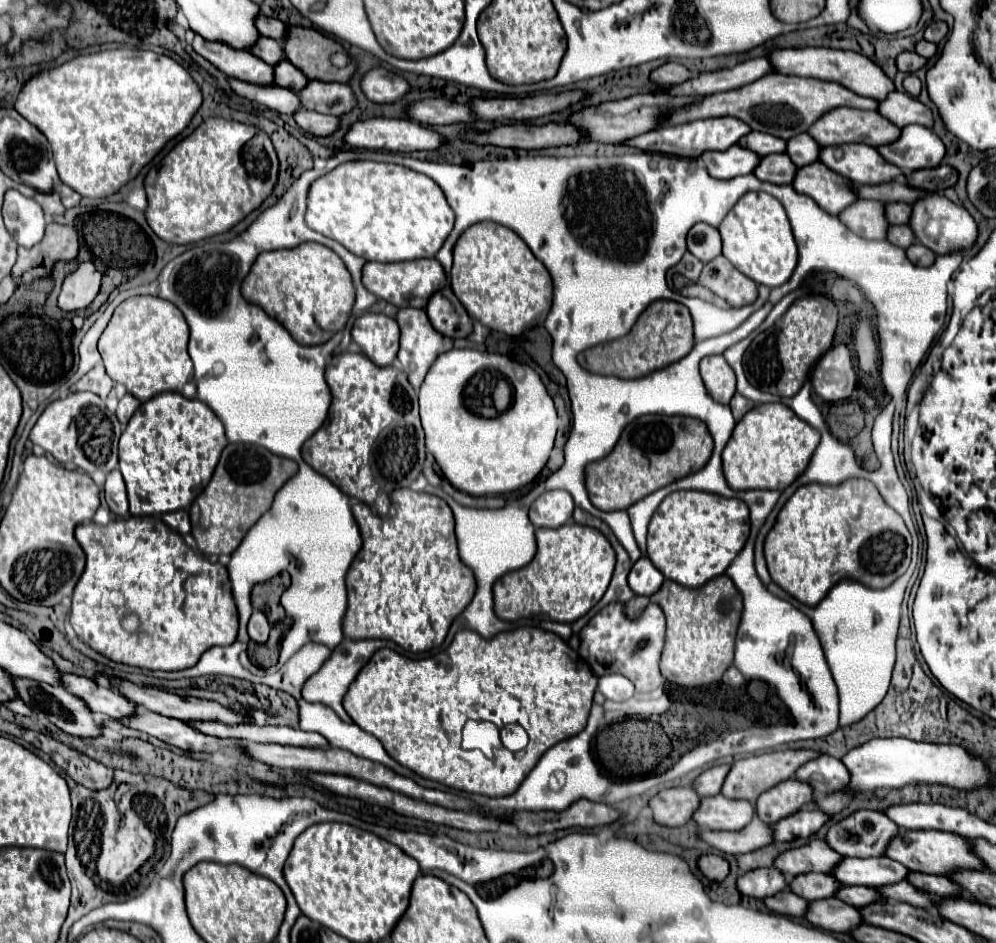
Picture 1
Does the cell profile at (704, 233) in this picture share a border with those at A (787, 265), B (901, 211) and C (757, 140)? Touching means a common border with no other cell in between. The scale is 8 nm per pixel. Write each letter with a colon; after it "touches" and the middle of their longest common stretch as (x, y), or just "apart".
A: touches (721, 239)
B: apart
C: apart

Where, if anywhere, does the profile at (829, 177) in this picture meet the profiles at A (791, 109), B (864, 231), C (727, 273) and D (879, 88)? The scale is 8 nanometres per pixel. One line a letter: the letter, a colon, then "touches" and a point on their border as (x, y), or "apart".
A: apart
B: touches (847, 206)
C: apart
D: apart

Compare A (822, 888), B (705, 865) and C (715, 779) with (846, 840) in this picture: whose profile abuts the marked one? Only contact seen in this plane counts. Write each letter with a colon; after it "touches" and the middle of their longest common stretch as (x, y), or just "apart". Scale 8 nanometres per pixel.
A: apart
B: apart
C: apart

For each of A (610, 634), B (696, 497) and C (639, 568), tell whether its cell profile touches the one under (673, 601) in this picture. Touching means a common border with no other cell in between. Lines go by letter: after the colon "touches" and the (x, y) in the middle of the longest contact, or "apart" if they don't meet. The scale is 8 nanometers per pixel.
A: touches (664, 639)
B: touches (694, 587)
C: touches (659, 588)

